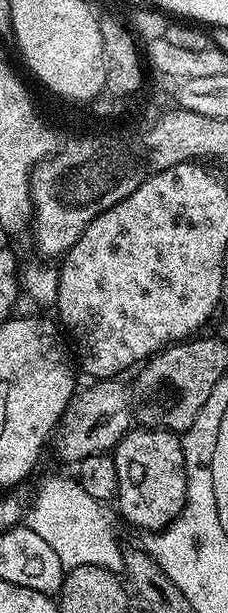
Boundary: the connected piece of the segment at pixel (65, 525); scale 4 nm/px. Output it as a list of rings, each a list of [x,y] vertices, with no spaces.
[[[74,477],[47,478],[40,484],[35,499],[29,502],[25,522],[26,525],[33,528],[33,532],[37,532],[37,536],[45,539],[49,548],[53,548],[53,552],[57,552],[57,557],[61,559],[61,564],[67,570],[85,564],[93,564],[106,570],[119,572],[123,570],[123,550],[118,542],[119,530],[115,527],[117,514],[114,509],[111,509],[112,511],[107,509],[111,508],[108,508],[104,503],[93,500],[93,496],[89,496],[89,492],[85,492],[85,488],[81,488],[81,484]]]

